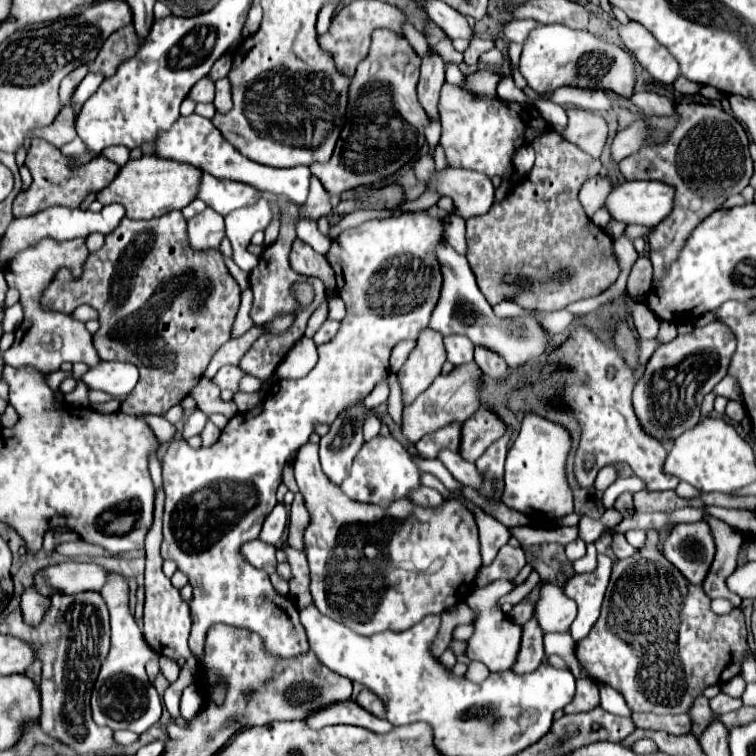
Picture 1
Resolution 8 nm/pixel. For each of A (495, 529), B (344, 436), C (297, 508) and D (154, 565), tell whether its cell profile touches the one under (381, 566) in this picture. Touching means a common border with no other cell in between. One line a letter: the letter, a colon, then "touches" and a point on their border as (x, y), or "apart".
A: touches (477, 528)
B: touches (322, 469)
C: touches (308, 518)
D: apart

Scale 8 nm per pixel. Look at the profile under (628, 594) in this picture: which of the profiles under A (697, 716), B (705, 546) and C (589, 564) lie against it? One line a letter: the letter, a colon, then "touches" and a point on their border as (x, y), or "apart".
A: touches (693, 702)
B: touches (680, 572)
C: apart

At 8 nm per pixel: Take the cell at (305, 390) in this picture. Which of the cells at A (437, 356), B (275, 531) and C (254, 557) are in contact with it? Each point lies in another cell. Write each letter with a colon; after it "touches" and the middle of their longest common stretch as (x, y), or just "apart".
A: touches (421, 331)
B: touches (264, 519)
C: touches (248, 561)

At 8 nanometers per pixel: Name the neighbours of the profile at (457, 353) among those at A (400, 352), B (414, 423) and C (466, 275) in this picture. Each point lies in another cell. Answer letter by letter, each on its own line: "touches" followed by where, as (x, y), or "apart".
A: apart
B: touches (464, 363)
C: touches (461, 334)

